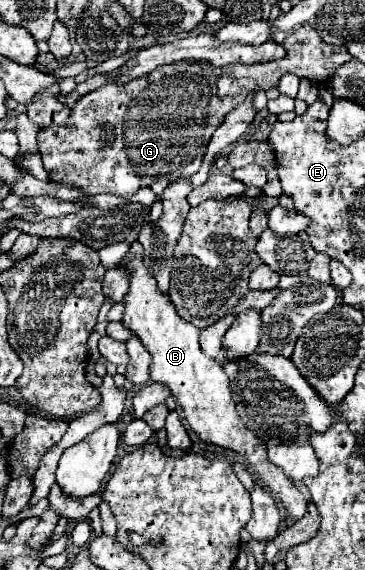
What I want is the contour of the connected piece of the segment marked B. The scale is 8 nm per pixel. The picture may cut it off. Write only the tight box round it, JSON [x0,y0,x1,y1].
[121,254,307,520]

